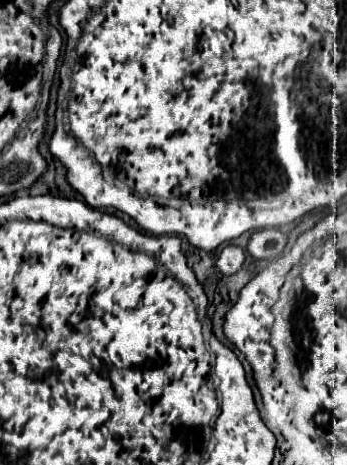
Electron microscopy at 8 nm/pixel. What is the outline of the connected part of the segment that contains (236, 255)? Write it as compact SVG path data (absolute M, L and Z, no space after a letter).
M227 245L227 247L223 247L223 251L221 251L221 255L219 255L219 259L217 259L215 265L217 265L217 269L223 275L231 275L231 273L235 273L235 271L241 269L243 259L245 259L245 255L243 255L241 247Z

